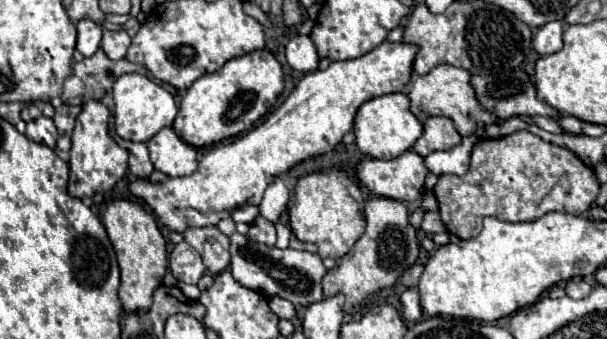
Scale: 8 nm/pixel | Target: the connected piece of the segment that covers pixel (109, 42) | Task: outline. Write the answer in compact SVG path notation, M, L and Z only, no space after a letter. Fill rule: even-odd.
M103 31L101 49L109 59L123 59L131 45L131 37L125 31Z

